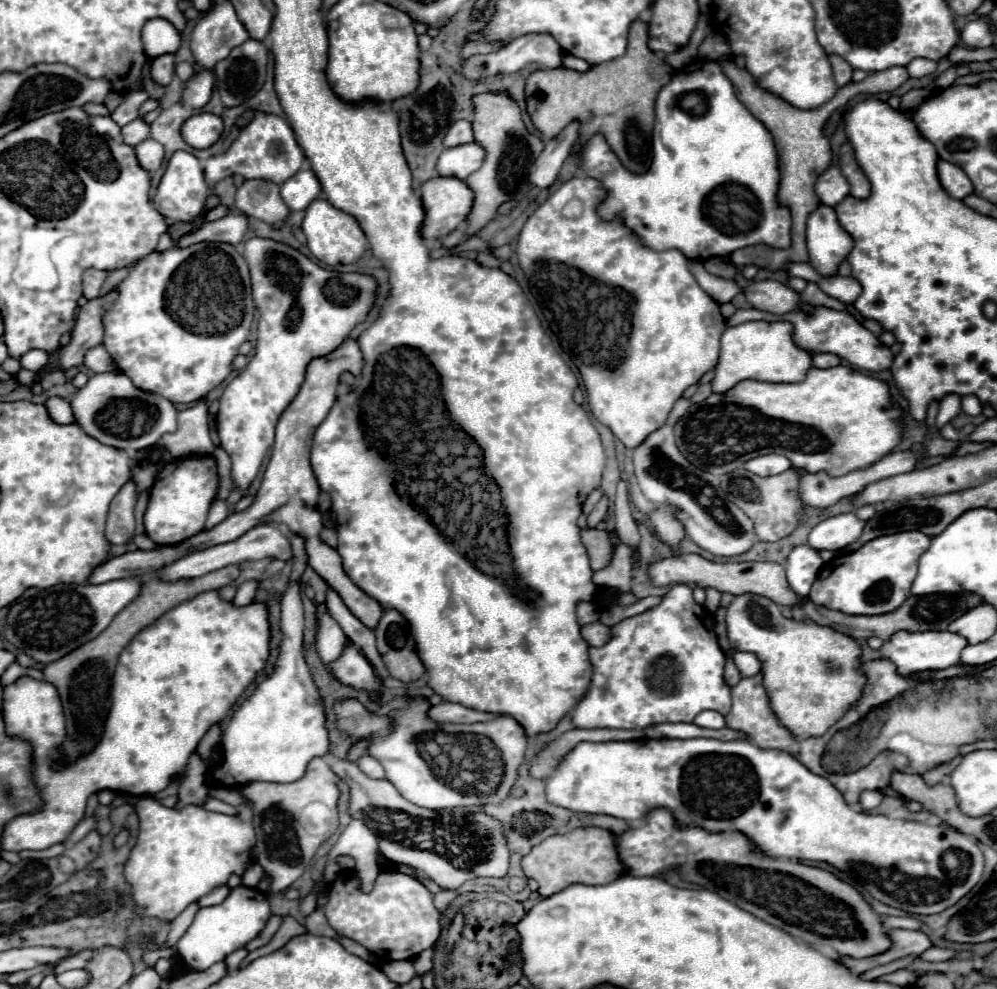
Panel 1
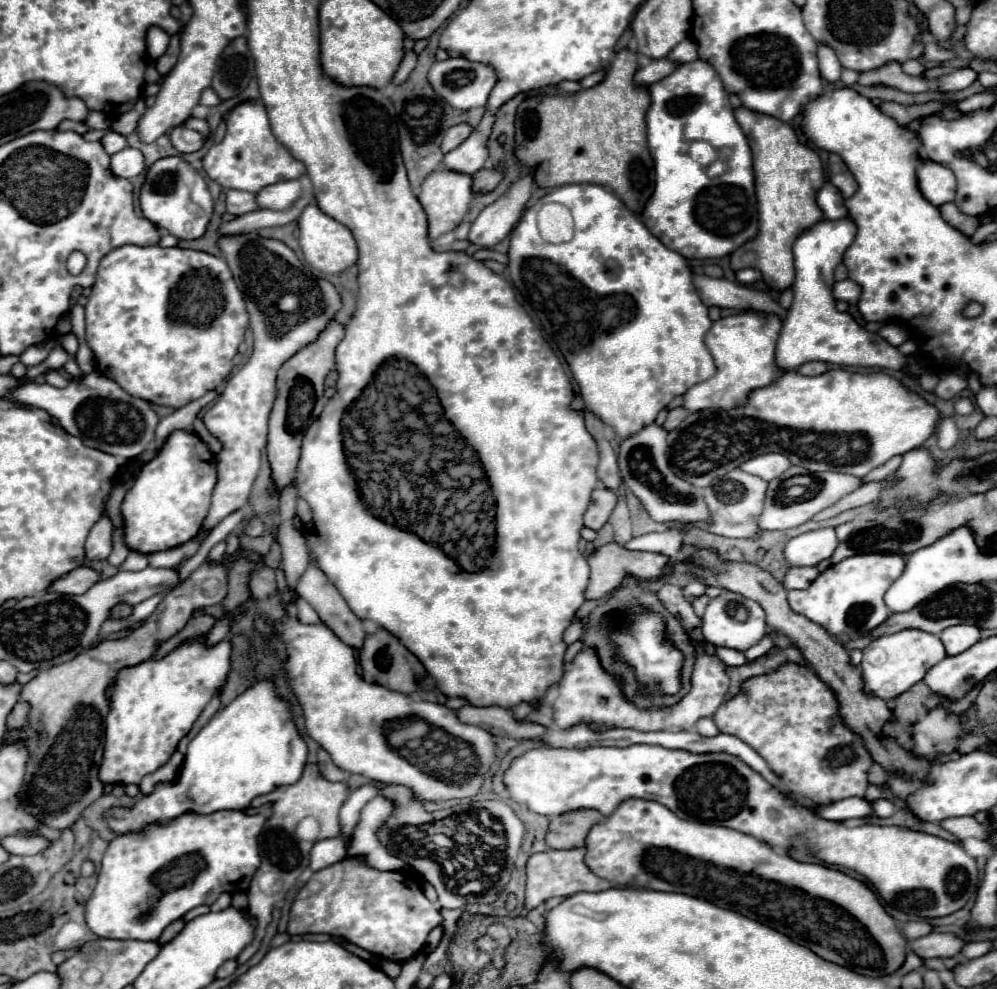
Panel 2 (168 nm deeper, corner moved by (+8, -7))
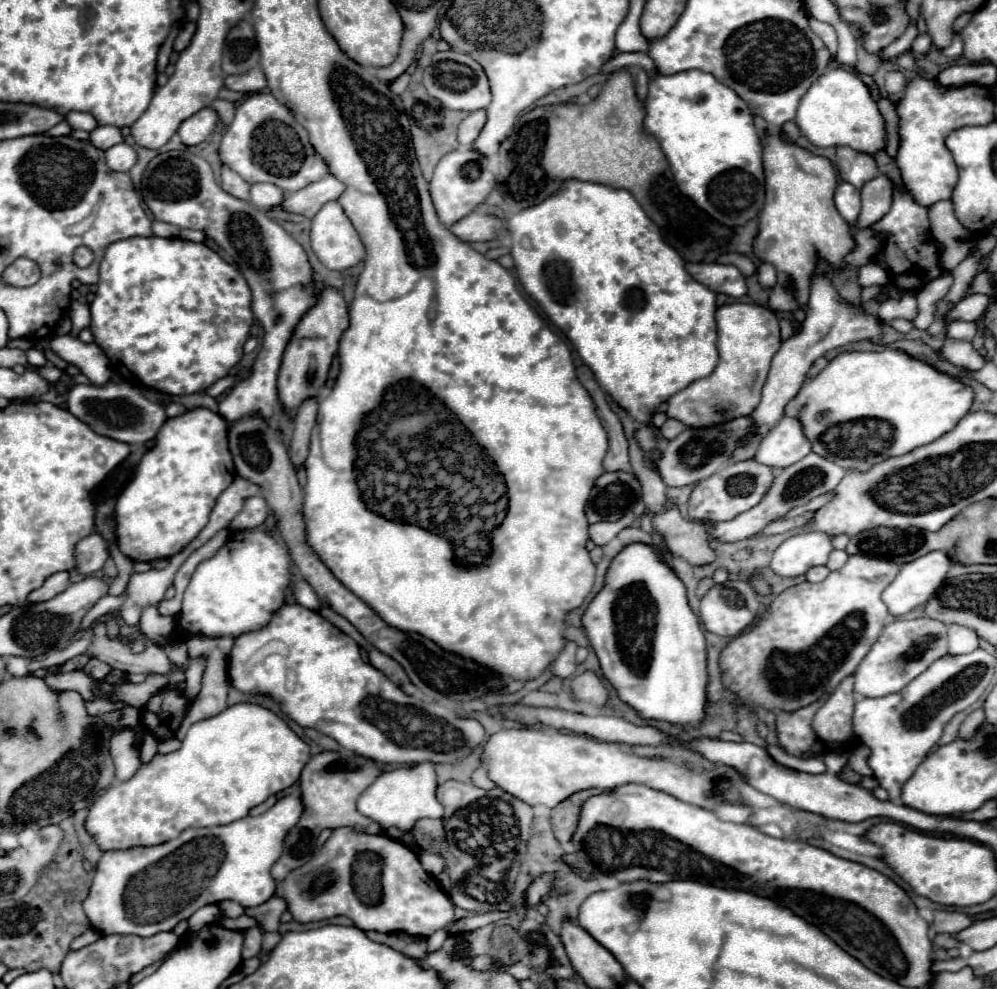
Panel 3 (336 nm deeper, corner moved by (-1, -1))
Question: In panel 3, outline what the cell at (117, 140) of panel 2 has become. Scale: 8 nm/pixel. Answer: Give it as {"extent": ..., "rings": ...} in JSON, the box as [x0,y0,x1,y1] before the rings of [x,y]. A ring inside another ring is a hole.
{"extent":[89,126,123,150],"rings":[[[97,126],[89,134],[89,142],[99,150],[107,150],[107,148],[123,142],[123,136],[121,136],[121,130],[115,126]]]}

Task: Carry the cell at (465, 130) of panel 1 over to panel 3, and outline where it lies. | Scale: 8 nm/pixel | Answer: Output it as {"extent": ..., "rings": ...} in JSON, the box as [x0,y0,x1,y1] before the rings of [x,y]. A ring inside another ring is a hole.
{"extent":[459,110,487,146],"rings":[[[475,110],[471,112],[461,124],[459,124],[459,144],[461,146],[471,146],[475,142],[475,138],[479,136],[479,132],[483,130],[487,122],[487,114],[485,110]]]}

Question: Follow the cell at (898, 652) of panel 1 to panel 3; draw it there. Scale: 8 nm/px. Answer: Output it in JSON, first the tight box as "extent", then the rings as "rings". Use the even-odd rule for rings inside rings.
{"extent":[853,618,947,696],"rings":[[[931,618],[893,620],[883,628],[883,634],[855,670],[853,690],[859,696],[887,696],[899,692],[921,672],[925,672],[931,662],[945,654],[947,654],[947,626],[943,622]]]}

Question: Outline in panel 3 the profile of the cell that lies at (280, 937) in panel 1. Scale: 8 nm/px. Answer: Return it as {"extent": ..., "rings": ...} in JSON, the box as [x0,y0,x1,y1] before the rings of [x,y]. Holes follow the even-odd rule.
{"extent":[247,896,285,932],"rings":[[[277,896],[269,898],[261,906],[255,906],[255,908],[249,908],[247,910],[247,914],[251,918],[255,918],[265,932],[275,932],[277,930],[283,912],[285,912],[285,902],[281,898],[277,898]]]}

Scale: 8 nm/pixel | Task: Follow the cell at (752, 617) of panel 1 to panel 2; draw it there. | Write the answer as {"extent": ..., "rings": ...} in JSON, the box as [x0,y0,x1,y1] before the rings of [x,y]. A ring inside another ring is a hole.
{"extent":[702,590,768,652],"rings":[[[722,590],[722,594],[718,598],[710,600],[710,604],[704,612],[704,618],[702,618],[702,634],[704,634],[706,642],[710,642],[714,646],[734,648],[740,652],[756,646],[766,632],[768,632],[768,624],[766,624],[764,610],[760,608],[760,604],[744,598],[742,594],[734,594],[728,590]]]}

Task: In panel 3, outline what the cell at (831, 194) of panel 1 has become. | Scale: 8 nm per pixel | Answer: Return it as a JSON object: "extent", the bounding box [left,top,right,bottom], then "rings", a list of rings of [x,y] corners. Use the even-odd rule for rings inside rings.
{"extent":[835,182,861,226],"rings":[[[841,182],[835,192],[835,206],[839,214],[853,226],[861,212],[861,196],[859,190],[847,182]]]}

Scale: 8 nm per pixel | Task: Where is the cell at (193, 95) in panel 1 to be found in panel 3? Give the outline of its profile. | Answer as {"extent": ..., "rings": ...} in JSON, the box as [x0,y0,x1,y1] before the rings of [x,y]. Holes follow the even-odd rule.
{"extent":[225,68,267,94],"rings":[[[253,68],[251,72],[245,72],[243,76],[227,76],[225,86],[237,92],[251,94],[251,92],[261,92],[267,86],[267,80],[261,68]]]}

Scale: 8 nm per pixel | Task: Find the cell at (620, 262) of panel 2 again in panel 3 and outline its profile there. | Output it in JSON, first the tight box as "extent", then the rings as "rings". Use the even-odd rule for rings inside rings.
{"extent":[507,180,719,424],"rings":[[[567,180],[559,194],[543,200],[537,206],[531,206],[531,208],[525,208],[525,210],[513,214],[507,220],[507,230],[513,240],[511,256],[515,260],[515,270],[517,270],[519,282],[525,288],[525,292],[541,306],[541,310],[549,316],[549,320],[565,332],[565,336],[571,340],[571,344],[575,346],[575,350],[579,352],[583,362],[593,370],[599,386],[605,392],[609,392],[613,396],[613,400],[619,406],[623,406],[639,424],[649,422],[655,408],[659,404],[663,404],[669,396],[683,390],[687,384],[701,380],[703,376],[709,376],[715,370],[715,364],[719,360],[719,354],[715,348],[715,342],[717,342],[717,336],[715,336],[717,302],[715,302],[715,298],[717,298],[717,294],[711,292],[711,288],[691,280],[691,276],[687,274],[687,270],[683,266],[681,256],[663,240],[659,228],[647,218],[643,208],[637,204],[637,200],[627,190],[615,190],[615,188],[607,188],[603,184]]]}

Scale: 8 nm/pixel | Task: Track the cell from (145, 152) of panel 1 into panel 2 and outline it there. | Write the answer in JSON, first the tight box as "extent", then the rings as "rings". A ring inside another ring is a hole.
{"extent":[112,148,146,178],"rings":[[[124,148],[112,156],[112,172],[120,178],[134,178],[144,172],[146,164],[140,150]]]}

